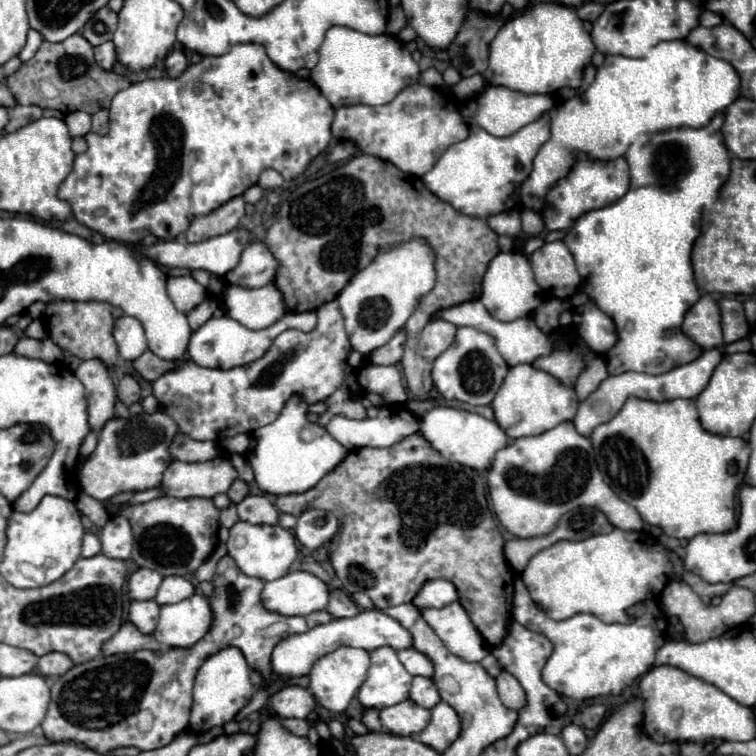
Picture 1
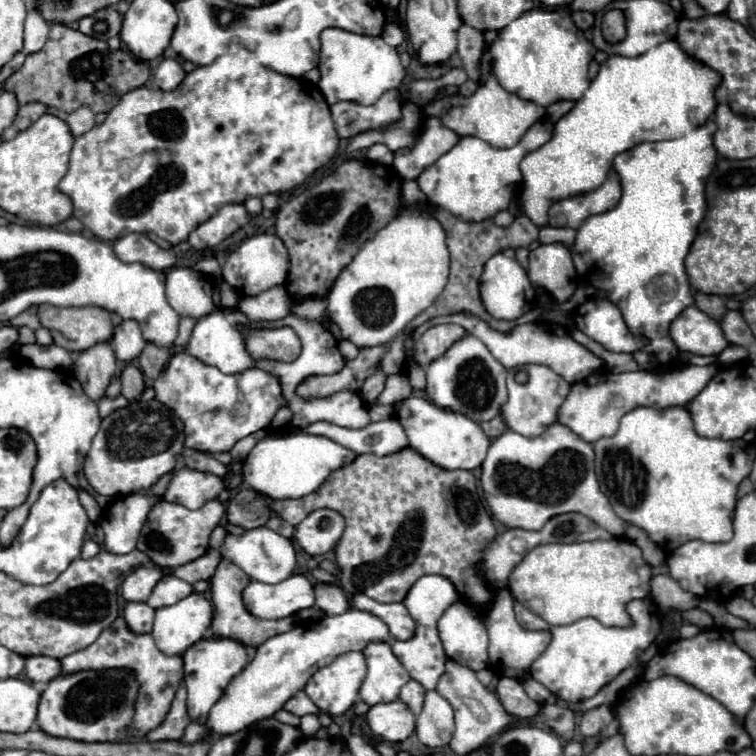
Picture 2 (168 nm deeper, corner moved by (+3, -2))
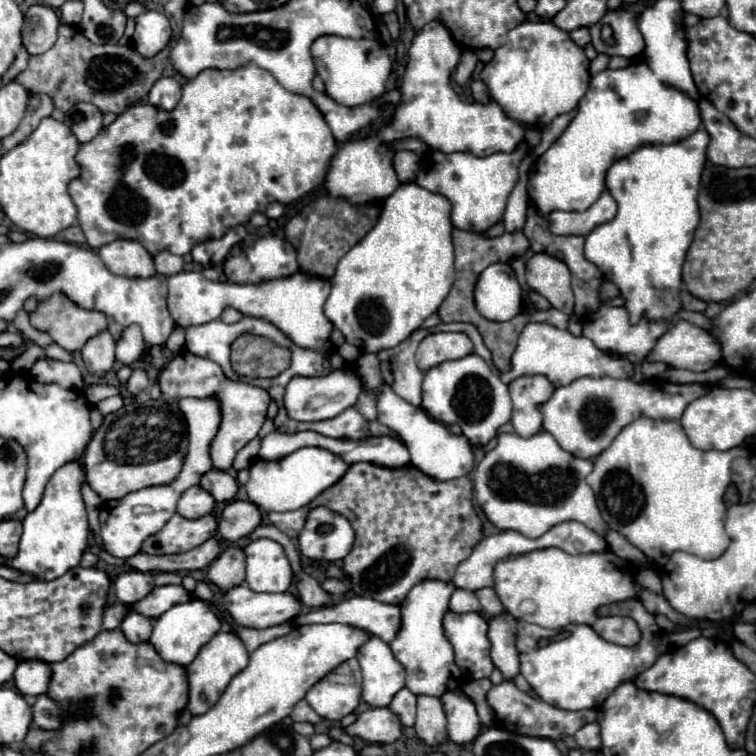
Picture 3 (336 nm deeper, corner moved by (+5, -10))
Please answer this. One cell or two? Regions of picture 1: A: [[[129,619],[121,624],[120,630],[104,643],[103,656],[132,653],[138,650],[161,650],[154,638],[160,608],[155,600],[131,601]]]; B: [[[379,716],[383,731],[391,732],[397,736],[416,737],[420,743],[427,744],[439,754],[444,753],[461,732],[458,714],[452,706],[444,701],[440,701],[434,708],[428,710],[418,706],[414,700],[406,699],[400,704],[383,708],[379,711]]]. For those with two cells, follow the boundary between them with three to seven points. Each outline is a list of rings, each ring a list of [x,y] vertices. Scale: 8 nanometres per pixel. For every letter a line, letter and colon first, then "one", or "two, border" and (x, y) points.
A: two, border (128, 621), (131, 621), (143, 633), (152, 635)
B: two, border (431, 710), (427, 724), (415, 736)

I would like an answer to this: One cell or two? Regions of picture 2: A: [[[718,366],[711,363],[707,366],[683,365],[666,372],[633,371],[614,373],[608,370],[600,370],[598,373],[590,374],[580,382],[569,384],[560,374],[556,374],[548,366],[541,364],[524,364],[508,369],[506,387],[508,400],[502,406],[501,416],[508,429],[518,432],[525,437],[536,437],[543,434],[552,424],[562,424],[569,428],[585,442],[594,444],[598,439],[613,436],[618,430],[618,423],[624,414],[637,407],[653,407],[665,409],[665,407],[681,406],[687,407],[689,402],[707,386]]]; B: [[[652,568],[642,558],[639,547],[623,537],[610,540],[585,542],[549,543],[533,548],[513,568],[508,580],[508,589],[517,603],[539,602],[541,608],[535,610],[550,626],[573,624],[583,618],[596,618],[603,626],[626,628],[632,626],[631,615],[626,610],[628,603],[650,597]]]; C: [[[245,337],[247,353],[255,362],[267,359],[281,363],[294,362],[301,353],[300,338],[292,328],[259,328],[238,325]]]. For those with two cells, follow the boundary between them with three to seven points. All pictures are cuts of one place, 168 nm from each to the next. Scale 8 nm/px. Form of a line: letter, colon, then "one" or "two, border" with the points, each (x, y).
A: two, border (571, 384), (564, 400), (556, 411), (557, 422)
B: one
C: one

